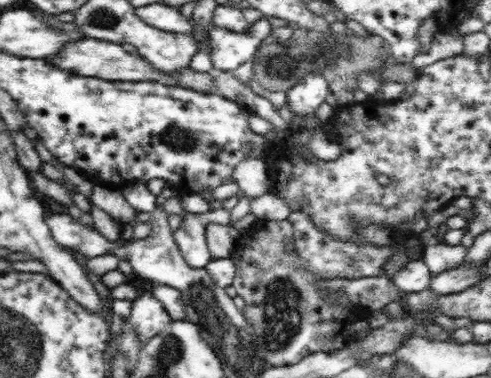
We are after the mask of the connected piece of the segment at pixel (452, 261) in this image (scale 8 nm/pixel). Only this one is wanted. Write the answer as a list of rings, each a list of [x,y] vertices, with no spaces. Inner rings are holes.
[[[445,242],[424,247],[422,259],[425,265],[436,276],[438,273],[452,270],[464,261],[467,249],[460,243],[451,246]]]

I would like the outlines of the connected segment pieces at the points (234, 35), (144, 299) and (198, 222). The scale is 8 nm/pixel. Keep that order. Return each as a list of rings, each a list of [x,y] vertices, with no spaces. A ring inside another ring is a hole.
[[[257,22],[246,31],[231,31],[216,23],[207,28],[207,42],[211,48],[207,54],[212,68],[233,71],[244,62],[250,62],[260,44],[274,28],[270,22]]]
[[[143,290],[132,301],[128,321],[130,321],[134,333],[145,345],[150,338],[164,332],[166,326],[170,324],[171,318],[153,291]]]
[[[222,207],[204,214],[187,213],[181,220],[179,228],[174,231],[174,240],[186,263],[204,269],[213,259],[205,232],[216,224],[228,225],[229,223],[230,211]]]

